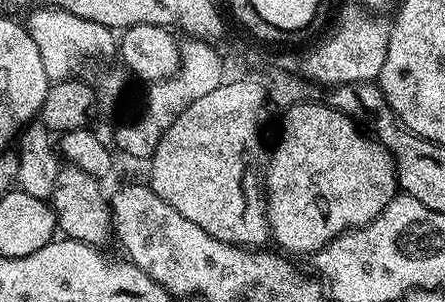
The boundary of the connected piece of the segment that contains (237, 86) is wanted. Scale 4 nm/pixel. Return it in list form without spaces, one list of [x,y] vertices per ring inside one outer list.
[[[262,82],[254,83],[235,83],[231,87],[220,88],[215,94],[206,93],[203,97],[198,97],[197,101],[193,101],[186,110],[186,114],[179,115],[172,125],[170,125],[164,136],[161,137],[160,143],[155,149],[154,155],[149,159],[151,165],[151,180],[149,186],[152,191],[156,191],[164,201],[169,205],[173,205],[173,209],[177,209],[177,213],[181,213],[181,217],[185,217],[189,221],[193,221],[193,225],[197,225],[201,229],[205,229],[205,233],[209,233],[209,237],[217,237],[217,241],[225,241],[232,243],[238,247],[248,249],[259,249],[264,246],[263,243],[269,239],[269,212],[265,206],[265,195],[255,184],[255,175],[251,172],[251,158],[255,155],[255,150],[259,147],[259,110],[263,107],[263,90],[265,89]]]

